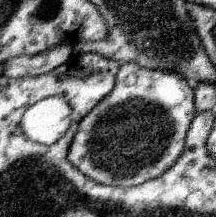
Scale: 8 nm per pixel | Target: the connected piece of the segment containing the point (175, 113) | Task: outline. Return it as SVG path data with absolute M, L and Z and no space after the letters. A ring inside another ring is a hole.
M136 62L121 63L121 68L117 73L117 87L105 100L102 100L81 122L80 128L73 140L74 148L70 148L70 163L88 176L96 183L104 185L124 186L125 188L134 188L135 185L145 184L148 180L155 180L164 175L184 154L185 137L194 120L194 90L188 86L186 78L165 69L150 69L142 67Z

